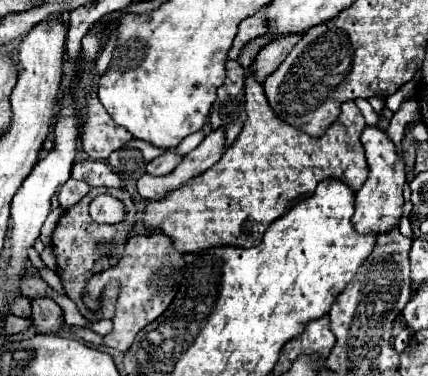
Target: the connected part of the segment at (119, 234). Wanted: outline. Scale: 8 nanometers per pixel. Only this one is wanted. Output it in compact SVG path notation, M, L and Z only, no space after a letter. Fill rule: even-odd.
M90 188L88 196L84 200L80 200L78 204L74 204L72 208L68 208L64 212L64 216L58 220L58 226L56 226L54 234L52 234L52 248L54 248L56 260L58 260L58 268L62 270L62 286L66 290L68 298L76 302L80 314L86 316L86 318L90 318L90 320L100 320L100 318L112 318L114 316L114 300L112 298L104 298L102 310L98 310L98 312L90 310L84 304L84 300L82 300L84 298L84 286L88 284L88 280L96 272L102 272L106 266L110 266L110 262L98 252L98 246L104 244L104 240L114 240L116 246L124 246L126 234L128 234L128 230L134 224L134 220L122 220L118 224L98 224L98 222L94 222L90 218L90 214L88 214L88 204L90 204L90 200L96 194L102 194L102 192L106 192L106 194L122 200L128 206L128 210L132 210L132 200L130 200L130 196L124 190L120 190L120 188Z

